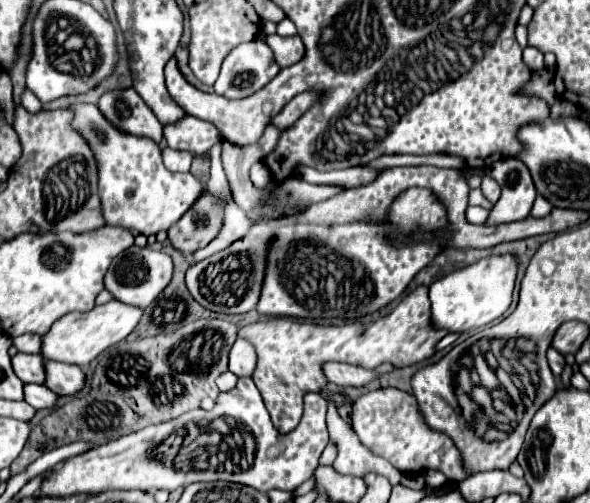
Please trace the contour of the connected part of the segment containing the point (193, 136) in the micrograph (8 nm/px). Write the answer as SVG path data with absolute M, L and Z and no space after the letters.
M188 115L178 123L164 127L164 137L172 149L200 155L212 149L212 123Z

